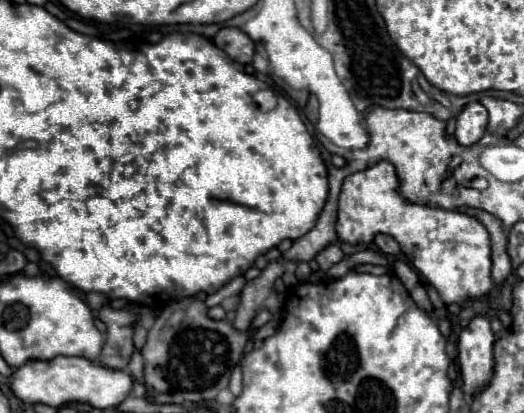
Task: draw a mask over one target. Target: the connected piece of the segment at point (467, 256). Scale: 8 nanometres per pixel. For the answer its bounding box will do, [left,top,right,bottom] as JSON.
[337,162,493,306]

